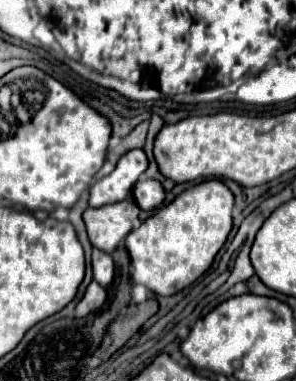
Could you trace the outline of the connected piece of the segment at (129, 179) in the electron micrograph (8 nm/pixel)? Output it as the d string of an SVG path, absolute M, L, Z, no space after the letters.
M131 150L123 154L115 166L115 170L91 186L89 206L99 208L103 204L113 204L117 200L125 200L137 178L147 170L147 156L143 150Z

